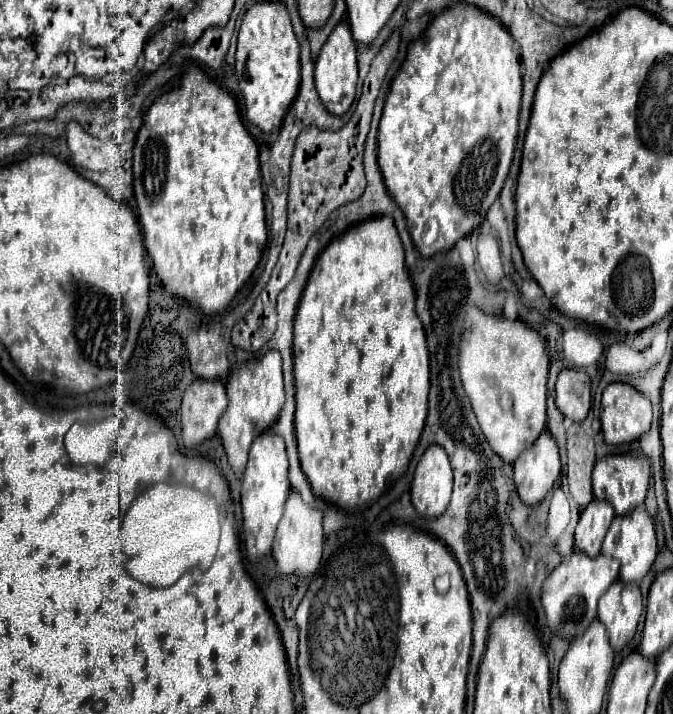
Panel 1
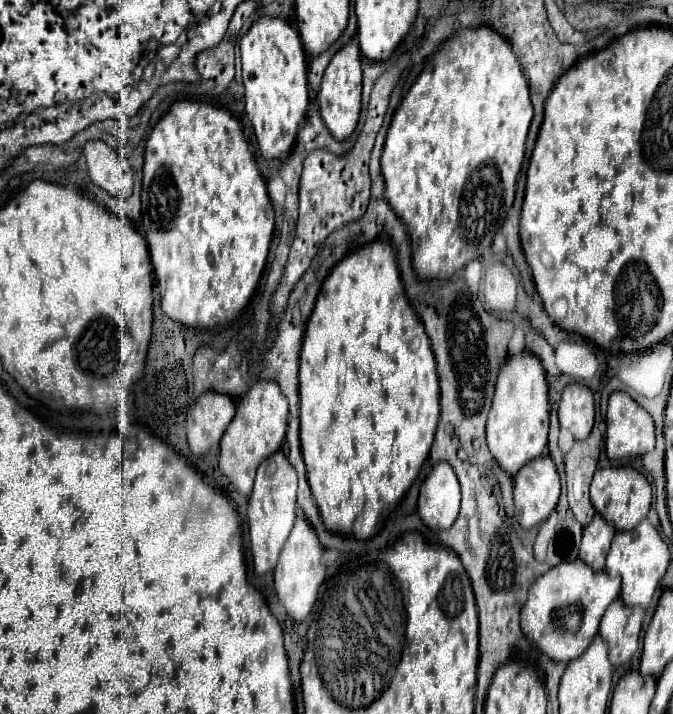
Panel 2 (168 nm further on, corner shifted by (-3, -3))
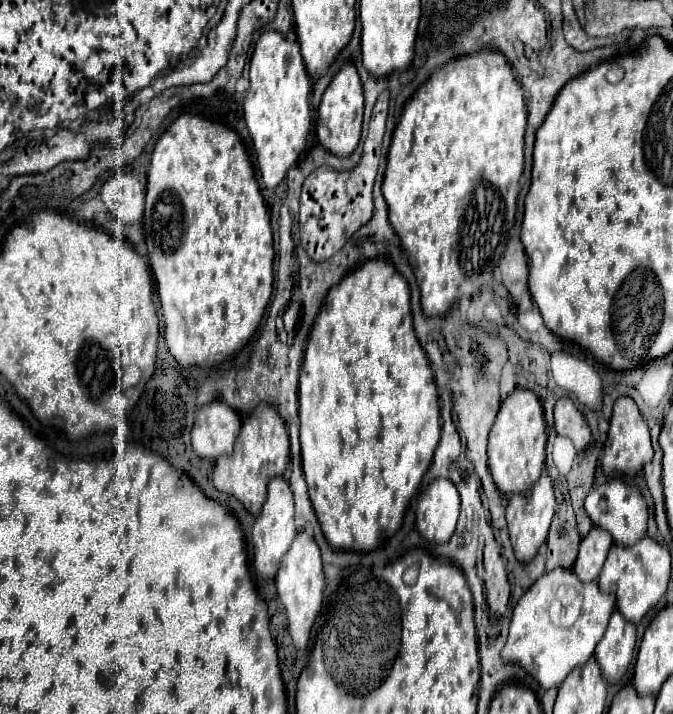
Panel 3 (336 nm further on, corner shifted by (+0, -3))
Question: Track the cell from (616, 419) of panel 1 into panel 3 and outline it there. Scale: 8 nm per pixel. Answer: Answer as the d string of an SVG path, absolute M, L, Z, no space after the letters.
M619 397L613 405L613 415L609 421L609 433L607 433L607 441L605 441L605 455L603 455L603 471L609 475L615 469L627 475L635 475L645 463L649 463L653 459L653 447L651 447L651 439L649 439L649 427L643 419L643 415L639 413L635 401L631 397Z

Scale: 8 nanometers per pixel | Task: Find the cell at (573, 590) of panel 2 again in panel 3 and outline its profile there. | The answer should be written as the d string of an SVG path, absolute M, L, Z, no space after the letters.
M557 567L541 575L519 599L509 625L509 639L503 647L503 659L519 663L543 689L559 687L575 667L581 667L593 655L613 611L615 595L611 591L601 591L597 581L583 583L571 569Z

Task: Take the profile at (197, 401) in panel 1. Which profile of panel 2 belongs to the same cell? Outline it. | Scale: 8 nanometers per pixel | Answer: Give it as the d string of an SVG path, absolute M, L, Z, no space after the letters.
M214 391L200 395L196 405L190 409L192 419L186 419L190 451L194 455L204 455L218 445L234 415L236 405L228 395Z

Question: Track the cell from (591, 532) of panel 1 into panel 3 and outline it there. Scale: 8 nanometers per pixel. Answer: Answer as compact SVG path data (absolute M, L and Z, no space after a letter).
M593 527L589 535L581 539L581 547L579 547L579 555L573 565L573 571L583 583L595 581L599 577L611 545L613 545L613 537L601 527Z

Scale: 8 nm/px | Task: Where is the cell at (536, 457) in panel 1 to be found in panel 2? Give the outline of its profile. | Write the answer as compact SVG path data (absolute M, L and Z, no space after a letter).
M550 455L538 457L514 477L514 511L524 529L546 521L556 509L560 497L560 479Z

